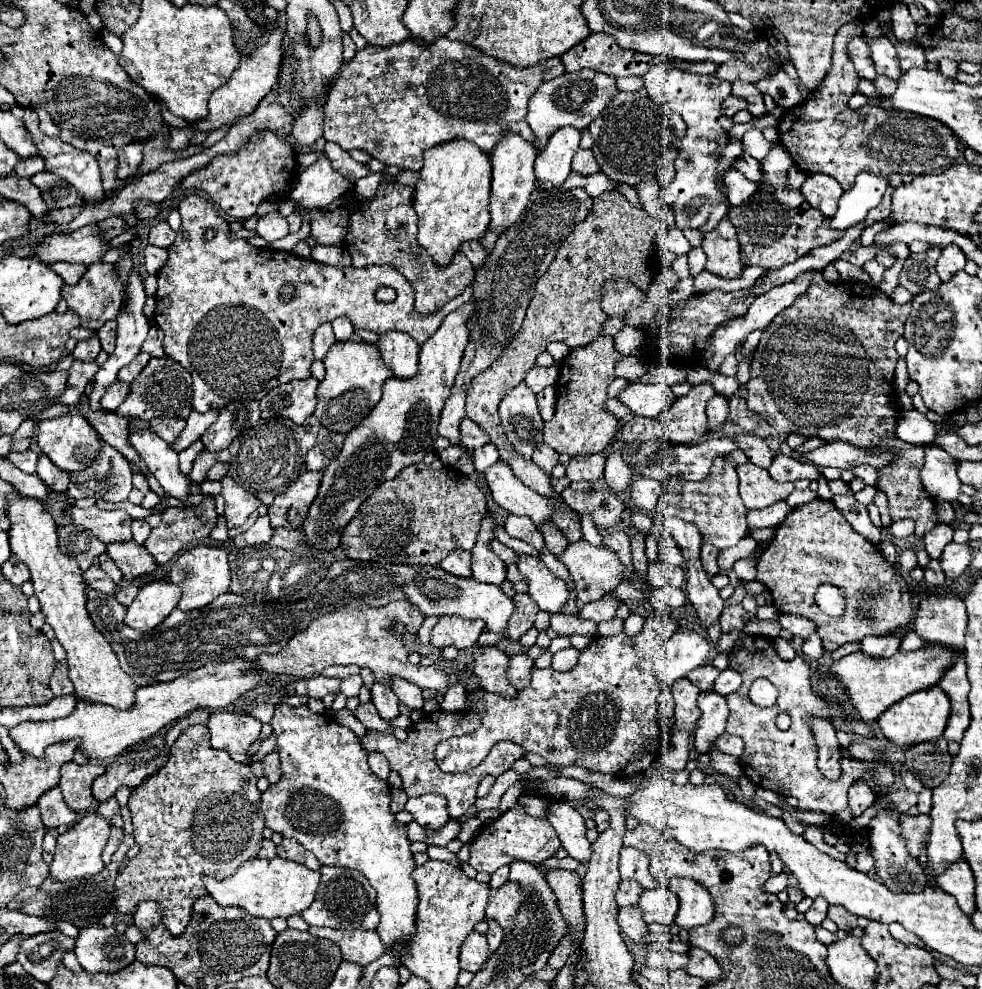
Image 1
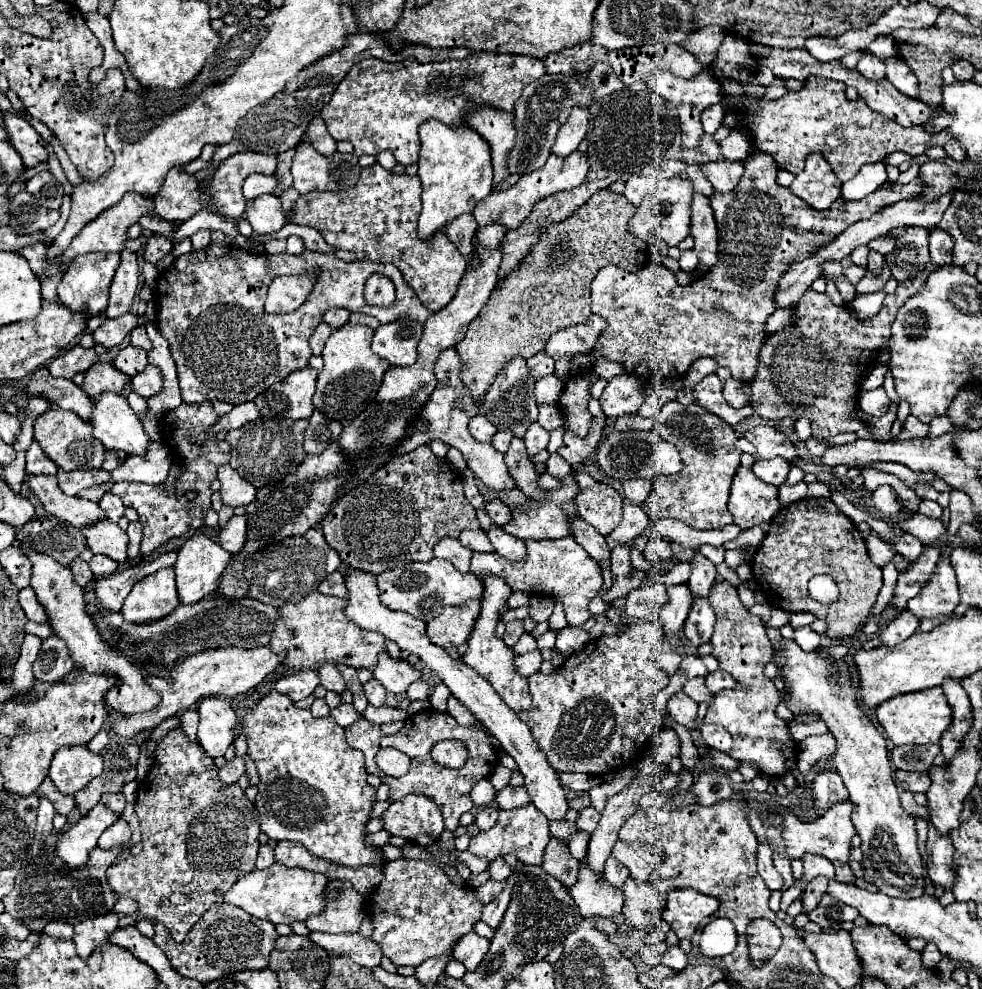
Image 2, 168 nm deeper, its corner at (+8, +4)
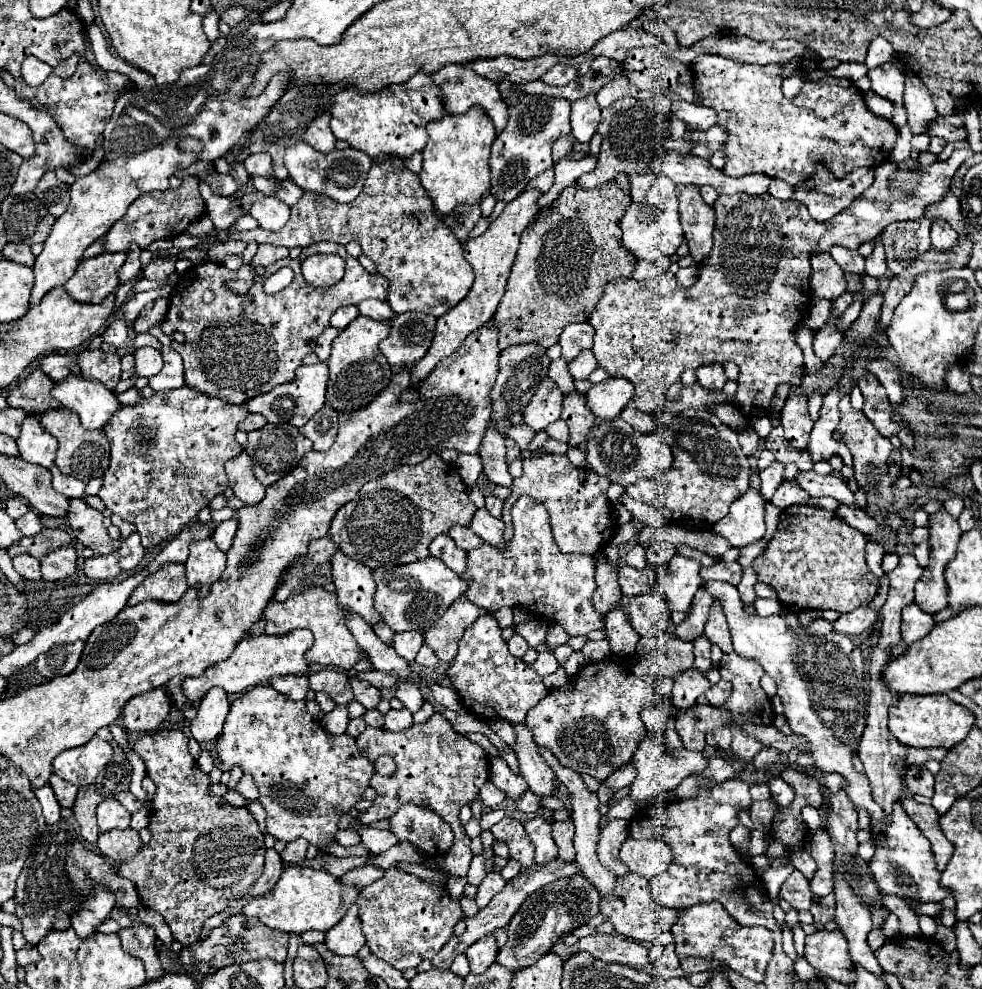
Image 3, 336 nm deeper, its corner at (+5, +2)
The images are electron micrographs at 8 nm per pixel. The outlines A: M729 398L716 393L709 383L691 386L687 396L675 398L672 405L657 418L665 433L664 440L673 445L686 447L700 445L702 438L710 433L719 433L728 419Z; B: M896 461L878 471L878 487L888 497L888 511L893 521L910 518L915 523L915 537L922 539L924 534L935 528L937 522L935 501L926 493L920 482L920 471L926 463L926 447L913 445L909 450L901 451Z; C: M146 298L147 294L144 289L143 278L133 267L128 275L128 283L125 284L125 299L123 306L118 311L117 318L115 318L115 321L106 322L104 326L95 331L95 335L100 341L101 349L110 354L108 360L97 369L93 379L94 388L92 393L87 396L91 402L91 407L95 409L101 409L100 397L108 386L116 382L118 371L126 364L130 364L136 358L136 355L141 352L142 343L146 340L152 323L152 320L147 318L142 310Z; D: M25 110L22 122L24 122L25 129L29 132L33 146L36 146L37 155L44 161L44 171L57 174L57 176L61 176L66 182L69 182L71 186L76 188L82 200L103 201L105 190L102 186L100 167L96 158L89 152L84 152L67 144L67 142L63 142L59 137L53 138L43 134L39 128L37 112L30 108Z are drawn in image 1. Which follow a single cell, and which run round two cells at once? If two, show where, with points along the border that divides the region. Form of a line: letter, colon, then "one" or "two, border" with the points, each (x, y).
A: two, border (715, 392), (705, 403), (707, 423), (712, 431)
B: one
C: two, border (115, 320), (115, 346), (110, 353)
D: one

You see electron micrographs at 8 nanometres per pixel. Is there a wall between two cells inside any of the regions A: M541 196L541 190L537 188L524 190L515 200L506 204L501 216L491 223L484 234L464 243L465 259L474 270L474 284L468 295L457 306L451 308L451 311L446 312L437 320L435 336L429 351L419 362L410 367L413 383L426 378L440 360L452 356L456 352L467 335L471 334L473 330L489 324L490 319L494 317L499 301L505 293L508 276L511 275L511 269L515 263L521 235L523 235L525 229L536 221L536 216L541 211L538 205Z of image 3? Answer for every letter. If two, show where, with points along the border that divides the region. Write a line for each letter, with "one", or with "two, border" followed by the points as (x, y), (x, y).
A: one

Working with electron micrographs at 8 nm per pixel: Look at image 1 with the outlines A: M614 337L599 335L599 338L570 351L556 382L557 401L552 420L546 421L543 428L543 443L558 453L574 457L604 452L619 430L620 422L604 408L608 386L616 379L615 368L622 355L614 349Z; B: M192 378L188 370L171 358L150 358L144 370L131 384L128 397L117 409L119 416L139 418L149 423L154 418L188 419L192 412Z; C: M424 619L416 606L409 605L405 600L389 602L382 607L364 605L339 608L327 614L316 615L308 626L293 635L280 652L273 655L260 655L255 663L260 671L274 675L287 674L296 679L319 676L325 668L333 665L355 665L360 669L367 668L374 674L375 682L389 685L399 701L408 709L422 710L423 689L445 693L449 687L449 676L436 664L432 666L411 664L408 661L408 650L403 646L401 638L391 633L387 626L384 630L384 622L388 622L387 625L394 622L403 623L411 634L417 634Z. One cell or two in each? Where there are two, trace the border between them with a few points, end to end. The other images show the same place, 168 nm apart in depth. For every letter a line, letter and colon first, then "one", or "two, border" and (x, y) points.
A: one
B: one
C: two, border (389, 684), (389, 681), (394, 676), (398, 676), (415, 683), (422, 689)

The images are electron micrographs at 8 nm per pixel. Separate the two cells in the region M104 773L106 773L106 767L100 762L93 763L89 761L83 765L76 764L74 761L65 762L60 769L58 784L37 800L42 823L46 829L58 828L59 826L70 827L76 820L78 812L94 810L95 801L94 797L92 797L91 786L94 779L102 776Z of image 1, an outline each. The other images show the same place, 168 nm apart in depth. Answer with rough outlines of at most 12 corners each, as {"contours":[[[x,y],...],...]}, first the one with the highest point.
{"contours":[[[65,762],[58,787],[74,812],[94,810],[91,786],[100,762]],[[58,785],[37,800],[46,829],[68,826],[77,812]]]}

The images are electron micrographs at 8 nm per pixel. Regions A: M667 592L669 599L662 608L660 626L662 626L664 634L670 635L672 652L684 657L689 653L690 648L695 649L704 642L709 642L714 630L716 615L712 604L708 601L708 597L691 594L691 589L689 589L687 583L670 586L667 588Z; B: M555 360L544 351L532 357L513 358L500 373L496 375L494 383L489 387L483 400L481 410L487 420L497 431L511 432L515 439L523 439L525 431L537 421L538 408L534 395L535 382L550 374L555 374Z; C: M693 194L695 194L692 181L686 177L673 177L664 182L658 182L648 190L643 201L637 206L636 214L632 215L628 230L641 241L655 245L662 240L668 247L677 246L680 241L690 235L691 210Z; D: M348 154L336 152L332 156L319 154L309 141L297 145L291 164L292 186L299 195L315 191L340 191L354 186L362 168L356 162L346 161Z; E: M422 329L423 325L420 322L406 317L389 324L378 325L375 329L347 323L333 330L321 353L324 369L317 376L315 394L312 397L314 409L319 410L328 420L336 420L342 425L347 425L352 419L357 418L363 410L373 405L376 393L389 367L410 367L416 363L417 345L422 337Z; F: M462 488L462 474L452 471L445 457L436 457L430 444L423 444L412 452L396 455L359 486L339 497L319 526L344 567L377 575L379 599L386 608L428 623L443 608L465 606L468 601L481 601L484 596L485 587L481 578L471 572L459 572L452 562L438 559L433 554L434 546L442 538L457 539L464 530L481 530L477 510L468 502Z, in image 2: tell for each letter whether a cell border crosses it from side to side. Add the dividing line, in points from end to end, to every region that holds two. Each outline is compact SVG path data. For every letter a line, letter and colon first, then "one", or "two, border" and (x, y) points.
A: two, border (693, 595), (682, 630), (682, 635), (690, 647)
B: two, border (526, 358), (527, 370), (537, 380)
C: one
D: one
E: two, border (374, 329), (370, 340), (370, 348), (391, 366)
F: two, border (434, 557), (428, 560), (409, 561), (403, 566), (387, 569), (377, 575)

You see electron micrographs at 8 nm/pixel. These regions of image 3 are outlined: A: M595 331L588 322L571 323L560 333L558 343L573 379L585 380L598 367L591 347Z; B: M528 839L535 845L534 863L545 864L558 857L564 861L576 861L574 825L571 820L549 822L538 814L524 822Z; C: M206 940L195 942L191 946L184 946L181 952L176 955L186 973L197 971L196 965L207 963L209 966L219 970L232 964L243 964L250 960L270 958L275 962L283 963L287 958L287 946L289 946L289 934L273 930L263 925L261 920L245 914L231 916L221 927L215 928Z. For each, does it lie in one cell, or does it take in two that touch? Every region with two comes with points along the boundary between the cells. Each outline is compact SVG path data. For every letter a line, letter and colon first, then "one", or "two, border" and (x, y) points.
A: two, border (590, 349), (584, 348), (568, 363)
B: two, border (553, 822), (551, 824), (551, 835), (555, 842), (558, 856)
C: one

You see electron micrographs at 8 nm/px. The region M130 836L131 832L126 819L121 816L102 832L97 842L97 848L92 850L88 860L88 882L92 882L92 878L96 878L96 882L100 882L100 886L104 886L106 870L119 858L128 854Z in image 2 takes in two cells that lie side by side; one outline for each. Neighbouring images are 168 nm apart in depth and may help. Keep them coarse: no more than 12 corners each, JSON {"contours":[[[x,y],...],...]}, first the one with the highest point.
{"contours":[[[120,816],[102,832],[97,847],[129,848],[131,832]],[[125,847],[92,850],[88,882],[104,886],[106,870],[126,854]]]}

